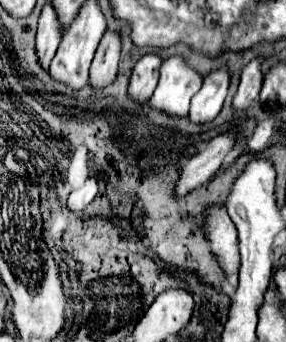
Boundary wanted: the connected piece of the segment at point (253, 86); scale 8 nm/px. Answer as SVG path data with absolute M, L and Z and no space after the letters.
M253 59L243 75L241 75L241 83L237 89L237 95L233 97L233 111L245 111L249 109L249 105L257 99L259 91L263 85L263 73L261 73L261 61Z

